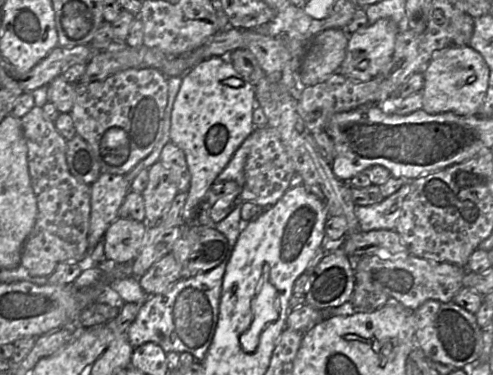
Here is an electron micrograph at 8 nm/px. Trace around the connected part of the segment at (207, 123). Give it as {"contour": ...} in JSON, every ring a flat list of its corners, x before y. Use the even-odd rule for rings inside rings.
{"contour":[[213,56,194,66,182,75,182,83,171,112,170,141,185,154,191,176,188,197,182,211,183,223,191,222,198,214,198,206,216,177,225,168,233,154,254,130,253,110,257,106,254,87,242,79,231,62]]}

